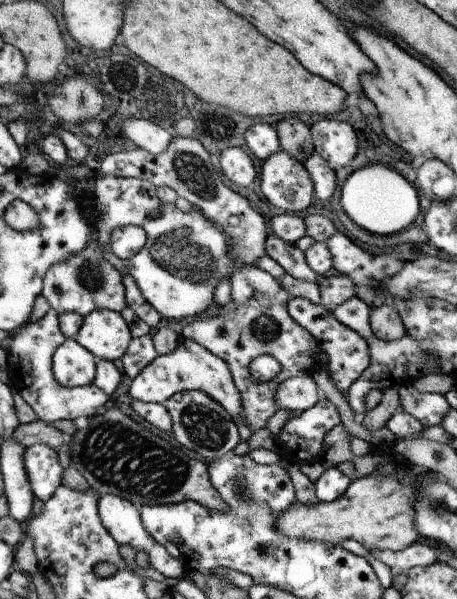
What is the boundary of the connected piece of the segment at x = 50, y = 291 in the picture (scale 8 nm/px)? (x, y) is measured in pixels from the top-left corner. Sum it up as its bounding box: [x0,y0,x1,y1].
[44,230,128,317]

